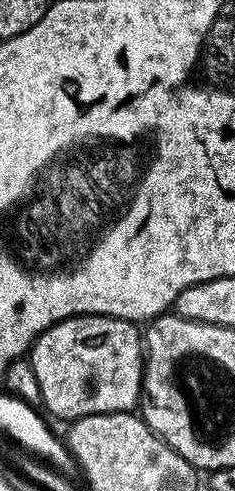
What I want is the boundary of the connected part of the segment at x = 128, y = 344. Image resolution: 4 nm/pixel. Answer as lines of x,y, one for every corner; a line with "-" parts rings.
99,315
69,317
40,333
30,349
29,360
39,382
42,406
66,421
89,414
132,412
140,402
144,384
143,333
132,321

